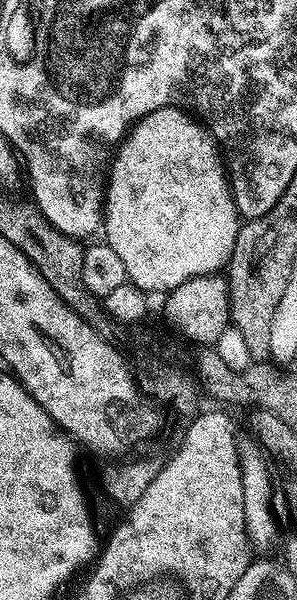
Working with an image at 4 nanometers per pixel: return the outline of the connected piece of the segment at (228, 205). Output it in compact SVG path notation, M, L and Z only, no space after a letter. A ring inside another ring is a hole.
M166 105L149 115L145 115L127 130L126 136L119 142L111 158L106 179L101 229L103 233L107 232L105 243L109 247L113 247L113 251L117 251L117 256L121 258L121 263L125 263L128 282L148 294L160 293L160 295L163 295L194 277L218 274L231 260L233 243L237 243L237 231L240 224L241 218L231 194L231 182L225 168L224 154L221 152L215 138L211 136L211 130L200 124L186 108L177 105Z

